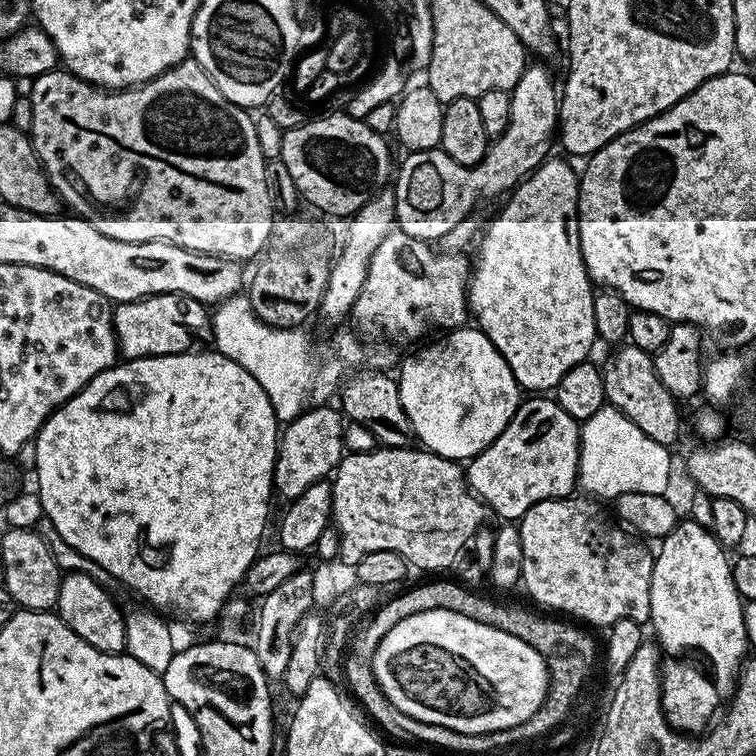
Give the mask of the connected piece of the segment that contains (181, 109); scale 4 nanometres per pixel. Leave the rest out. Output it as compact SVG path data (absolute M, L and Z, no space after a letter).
M191 58L183 60L181 64L175 64L170 70L166 70L162 75L155 76L153 80L148 80L145 84L138 84L134 88L126 88L123 90L105 90L96 87L95 84L86 82L82 78L78 78L72 72L67 70L57 70L55 72L47 72L41 76L35 77L34 90L31 96L33 104L33 126L30 133L32 148L36 152L36 157L40 159L40 167L48 176L48 180L52 183L52 189L60 197L65 205L68 204L75 215L90 221L95 228L102 234L106 234L106 238L114 238L118 242L170 242L174 246L182 246L186 250L194 250L195 252L204 252L208 256L222 256L226 260L235 260L237 262L245 262L244 260L255 261L268 247L268 240L272 236L272 226L274 223L274 211L271 202L271 196L267 192L266 186L266 170L265 159L262 150L258 146L258 134L254 134L254 122L251 115L245 109L238 107L234 102L227 100L222 94L222 90L218 90L218 86L206 74L206 70L202 70L202 66L198 61Z

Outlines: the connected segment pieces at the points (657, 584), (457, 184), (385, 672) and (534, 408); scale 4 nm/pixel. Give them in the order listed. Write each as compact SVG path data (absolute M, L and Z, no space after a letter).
M691 518L681 519L658 546L660 553L655 553L650 578L650 625L656 631L655 639L670 641L678 650L693 650L700 645L703 659L715 660L729 684L735 685L750 645L744 621L745 601L735 589L729 553L709 529Z
M529 63L525 67L522 78L511 90L510 118L504 131L504 135L497 136L488 145L488 153L482 157L479 164L473 168L462 166L450 158L440 148L431 148L421 152L408 152L405 160L398 164L398 171L394 176L394 191L396 193L396 224L399 231L413 236L416 240L433 242L443 236L455 233L461 222L473 215L472 207L480 199L490 200L494 196L503 197L511 193L512 189L525 180L530 173L540 167L545 160L549 159L548 152L554 148L554 137L558 132L558 88L552 85L552 76L540 64Z
M441 608L402 618L402 622L398 622L398 626L394 626L394 630L390 630L390 634L376 644L371 668L371 679L378 682L386 698L390 698L402 714L414 718L419 724L446 726L446 730L471 736L510 730L534 718L546 698L550 679L545 653L523 638L514 638L514 634L506 634L506 630L474 622L474 618L466 618L466 614Z
M540 394L528 399L516 409L511 422L505 426L502 434L498 434L491 446L472 457L466 464L468 487L491 511L493 508L504 522L519 521L526 514L526 510L530 510L530 506L543 500L559 500L573 495L580 475L581 425L574 418L570 418L570 414L566 414L566 410L562 410L562 406L558 406L555 399L545 398Z

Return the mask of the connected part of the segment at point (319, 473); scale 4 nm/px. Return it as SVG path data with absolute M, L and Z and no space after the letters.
M313 406L298 418L287 421L285 430L278 440L274 488L287 498L302 494L311 484L327 481L335 473L346 455L344 429L346 420L335 407Z

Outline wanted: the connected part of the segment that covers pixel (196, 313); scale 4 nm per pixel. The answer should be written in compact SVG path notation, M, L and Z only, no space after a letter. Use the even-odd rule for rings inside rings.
M172 293L170 295L151 297L147 305L148 320L143 320L145 305L140 302L121 304L118 308L118 348L129 360L137 360L142 355L144 343L148 343L147 351L161 356L172 356L187 351L188 336L195 332L205 331L210 320L209 309L200 300L186 295ZM177 324L177 328L176 328ZM125 352L125 353L124 353Z

